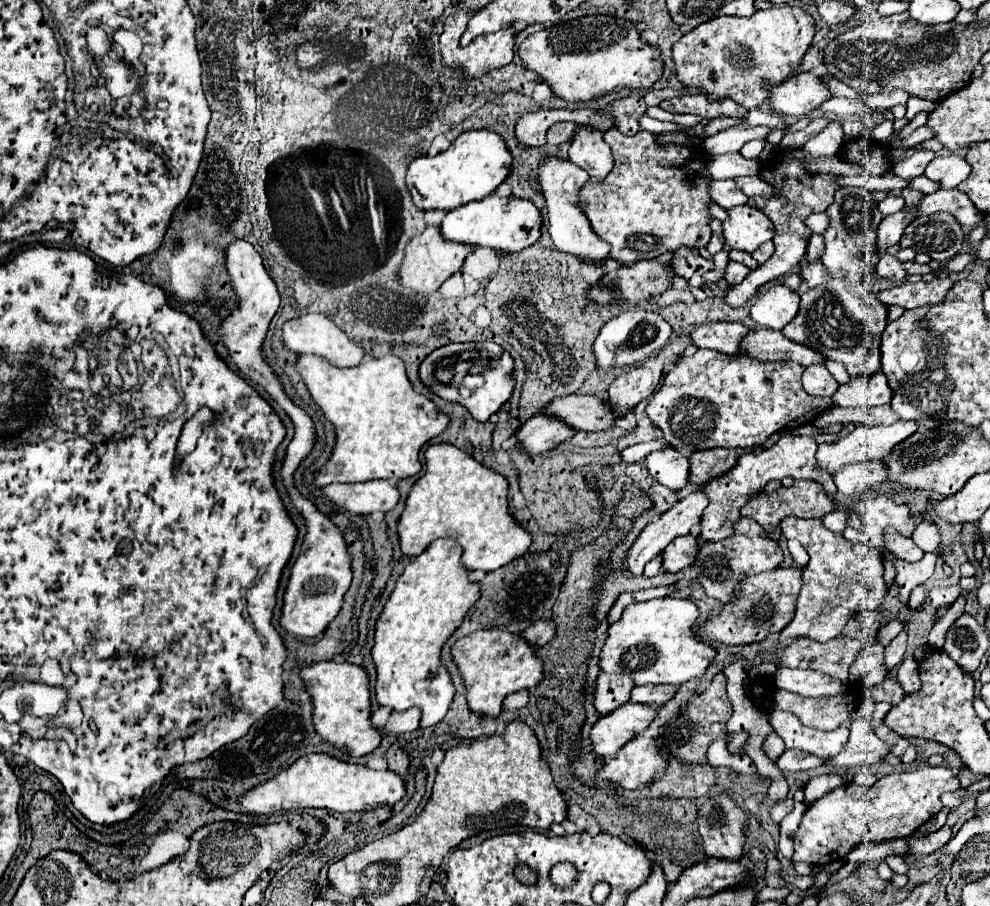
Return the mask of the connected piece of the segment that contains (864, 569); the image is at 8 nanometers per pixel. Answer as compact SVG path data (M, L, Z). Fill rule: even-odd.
M784 518L780 528L786 538L796 538L810 554L810 562L804 568L798 610L794 620L780 632L780 644L788 644L788 640L800 636L828 642L842 632L852 614L858 610L876 610L884 602L888 584L884 582L884 564L878 548L848 542L842 534L830 532L820 518Z

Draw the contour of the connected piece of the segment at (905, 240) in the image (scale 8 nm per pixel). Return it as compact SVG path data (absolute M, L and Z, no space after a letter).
M936 212L916 218L900 240L902 248L914 248L916 252L928 252L934 260L946 262L960 254L968 236L952 214Z

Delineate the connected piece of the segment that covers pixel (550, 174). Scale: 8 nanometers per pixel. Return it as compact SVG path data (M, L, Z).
M544 158L540 164L540 186L546 198L546 208L550 218L550 236L554 246L566 254L572 254L580 262L600 264L606 258L610 258L610 244L596 236L596 232L590 228L590 220L580 208L578 194L588 178L590 176L582 168L576 168L572 162L566 162L562 158Z

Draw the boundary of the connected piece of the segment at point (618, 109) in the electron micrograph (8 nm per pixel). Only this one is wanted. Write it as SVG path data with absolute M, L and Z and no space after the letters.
M632 92L626 98L620 98L612 106L612 116L618 124L618 130L626 136L634 136L640 130L640 116L646 112L646 102L642 92Z

